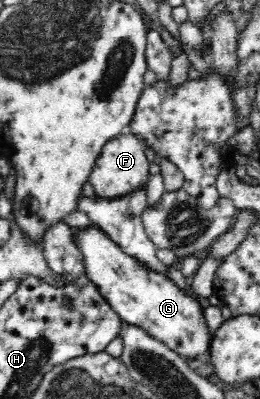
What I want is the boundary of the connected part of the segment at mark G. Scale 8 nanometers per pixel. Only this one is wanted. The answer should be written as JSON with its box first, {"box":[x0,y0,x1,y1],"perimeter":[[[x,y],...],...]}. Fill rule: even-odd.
{"box":[76,225,214,364],"perimeter":[[[96,225],[76,230],[76,233],[86,262],[86,276],[102,292],[122,322],[144,328],[170,351],[193,364],[195,359],[206,359],[209,363],[214,331],[208,326],[205,310],[196,296],[182,291],[172,279],[126,255]]]}

